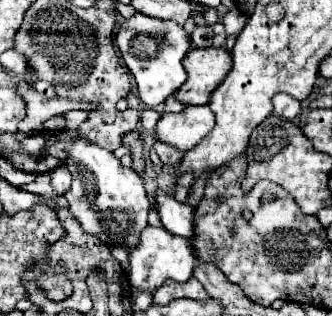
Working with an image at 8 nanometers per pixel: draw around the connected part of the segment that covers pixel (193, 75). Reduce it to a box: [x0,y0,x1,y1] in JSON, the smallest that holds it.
[177,48,233,104]

